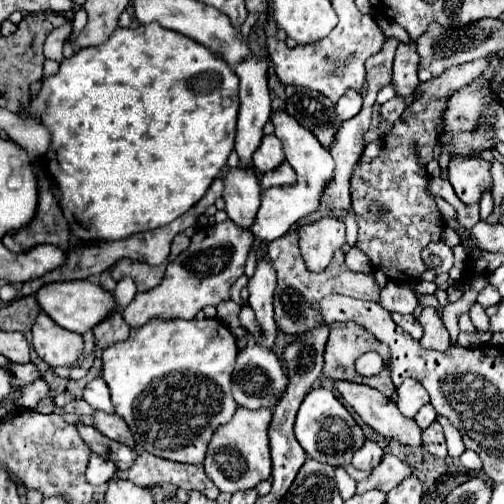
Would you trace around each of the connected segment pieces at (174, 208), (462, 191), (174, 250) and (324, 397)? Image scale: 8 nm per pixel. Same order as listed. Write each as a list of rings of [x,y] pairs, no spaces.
[[[159,23],[139,25],[135,29],[117,29],[107,43],[97,47],[85,47],[85,59],[63,59],[61,67],[55,75],[45,77],[41,81],[41,89],[37,93],[29,93],[29,101],[21,107],[19,115],[29,119],[41,119],[41,123],[51,133],[51,153],[57,159],[59,171],[55,171],[55,181],[61,191],[59,207],[65,215],[71,215],[85,231],[89,231],[91,239],[95,241],[117,241],[127,239],[131,235],[151,231],[157,227],[163,227],[189,211],[209,189],[211,181],[219,177],[221,167],[227,163],[227,157],[235,143],[235,125],[237,125],[237,111],[239,111],[239,93],[237,85],[239,79],[233,73],[233,69],[223,61],[217,59],[205,45],[183,37],[181,33],[175,33],[171,29],[161,27]]]
[[[453,155],[447,167],[447,177],[463,203],[479,203],[485,187],[491,185],[491,163],[475,155]]]
[[[177,235],[175,237],[175,241],[173,241],[173,245],[171,245],[171,255],[169,255],[169,261],[173,261],[181,251],[185,251],[189,247],[189,239],[187,239],[187,235]]]
[[[325,387],[311,389],[307,397],[303,399],[297,419],[295,419],[295,435],[309,457],[329,463],[333,467],[347,465],[353,451],[361,447],[361,443],[365,441],[363,431],[353,419],[353,415],[341,405],[341,401],[333,395],[333,391]]]

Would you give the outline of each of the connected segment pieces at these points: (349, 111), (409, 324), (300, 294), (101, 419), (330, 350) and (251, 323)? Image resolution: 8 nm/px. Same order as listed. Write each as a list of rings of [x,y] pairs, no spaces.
[[[347,91],[347,93],[337,101],[335,115],[337,115],[341,121],[347,121],[347,119],[355,117],[355,115],[361,111],[361,101],[363,101],[361,95],[357,95],[355,91]]]
[[[391,313],[391,317],[393,317],[393,321],[399,325],[399,327],[403,327],[413,339],[421,339],[421,335],[423,335],[423,327],[419,325],[419,321],[415,321],[413,319],[413,315],[401,315],[401,313]]]
[[[289,231],[281,239],[269,243],[267,247],[267,259],[277,271],[277,287],[275,287],[275,319],[277,325],[289,333],[289,335],[301,335],[301,331],[313,329],[321,325],[321,317],[317,315],[317,303],[329,293],[339,293],[363,301],[379,301],[379,285],[375,283],[373,275],[367,273],[353,273],[343,265],[343,251],[339,249],[333,257],[333,263],[323,273],[311,273],[305,267],[305,261],[299,253],[297,245],[297,233]]]
[[[95,411],[93,413],[93,425],[95,425],[97,431],[101,431],[109,439],[115,439],[119,443],[125,443],[129,447],[135,445],[133,433],[129,431],[127,423],[119,415],[115,415],[115,413],[109,415],[109,413],[103,413],[103,411]]]
[[[333,323],[331,335],[329,335],[329,341],[327,341],[327,347],[325,347],[325,367],[323,367],[325,377],[329,377],[331,381],[363,383],[363,385],[369,385],[369,387],[381,391],[383,395],[391,397],[393,395],[393,383],[387,377],[387,373],[381,373],[379,377],[361,377],[361,375],[355,373],[355,367],[353,367],[355,359],[365,351],[377,351],[377,353],[383,353],[387,357],[385,345],[379,339],[373,339],[373,335],[369,335],[369,331],[365,331],[365,327],[359,327],[357,323]]]
[[[243,305],[243,307],[241,307],[239,321],[241,321],[241,325],[243,325],[245,329],[249,329],[249,331],[255,335],[255,339],[257,339],[257,335],[259,335],[259,325],[257,325],[255,315],[253,315],[253,309],[251,309],[249,305]]]

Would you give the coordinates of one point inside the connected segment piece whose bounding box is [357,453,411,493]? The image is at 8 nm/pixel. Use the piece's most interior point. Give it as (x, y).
(390, 471)

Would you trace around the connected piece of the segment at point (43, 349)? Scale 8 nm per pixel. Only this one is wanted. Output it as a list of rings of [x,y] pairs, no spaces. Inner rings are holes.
[[[39,313],[33,325],[33,347],[37,355],[51,367],[73,365],[83,351],[79,333],[57,327],[45,313]]]

